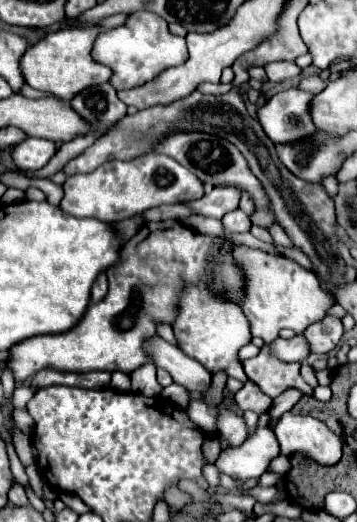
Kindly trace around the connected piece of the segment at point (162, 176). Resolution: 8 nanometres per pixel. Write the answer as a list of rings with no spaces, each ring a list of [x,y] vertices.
[[[142,154],[128,162],[110,162],[86,176],[70,176],[64,182],[64,198],[60,208],[76,218],[100,218],[104,222],[120,222],[148,208],[162,204],[180,204],[204,196],[202,182],[182,164],[162,154]]]

